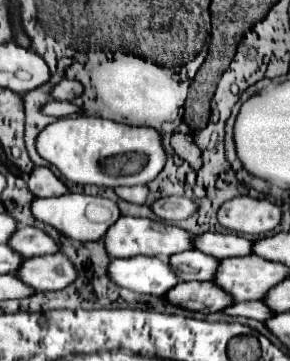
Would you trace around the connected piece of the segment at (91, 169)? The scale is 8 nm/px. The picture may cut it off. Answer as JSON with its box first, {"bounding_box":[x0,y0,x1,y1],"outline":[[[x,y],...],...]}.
{"bounding_box":[35,117,165,187],"outline":[[[63,117],[49,123],[35,137],[37,153],[49,161],[59,173],[79,185],[119,187],[145,185],[153,181],[165,165],[165,149],[161,135],[151,127],[133,127],[101,117]]]}

